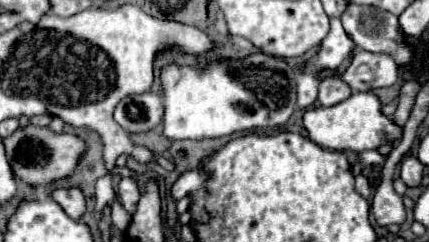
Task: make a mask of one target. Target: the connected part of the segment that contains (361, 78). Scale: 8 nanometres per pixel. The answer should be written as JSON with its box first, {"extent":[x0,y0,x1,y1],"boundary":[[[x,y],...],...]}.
{"extent":[343,50,397,92],"boundary":[[[357,50],[349,70],[343,74],[343,80],[355,92],[393,86],[397,80],[397,64],[389,54],[369,54],[365,50]]]}

